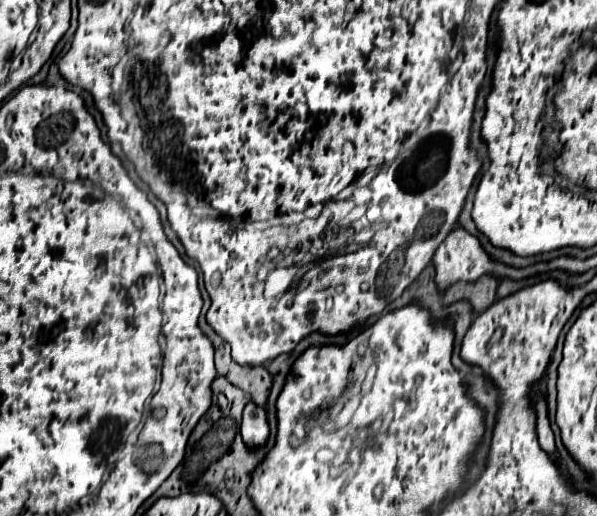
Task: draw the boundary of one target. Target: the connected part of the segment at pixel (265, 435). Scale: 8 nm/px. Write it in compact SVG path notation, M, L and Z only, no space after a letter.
M247 403L241 421L241 437L249 449L261 449L269 439L269 423L265 417L265 409L255 403Z

